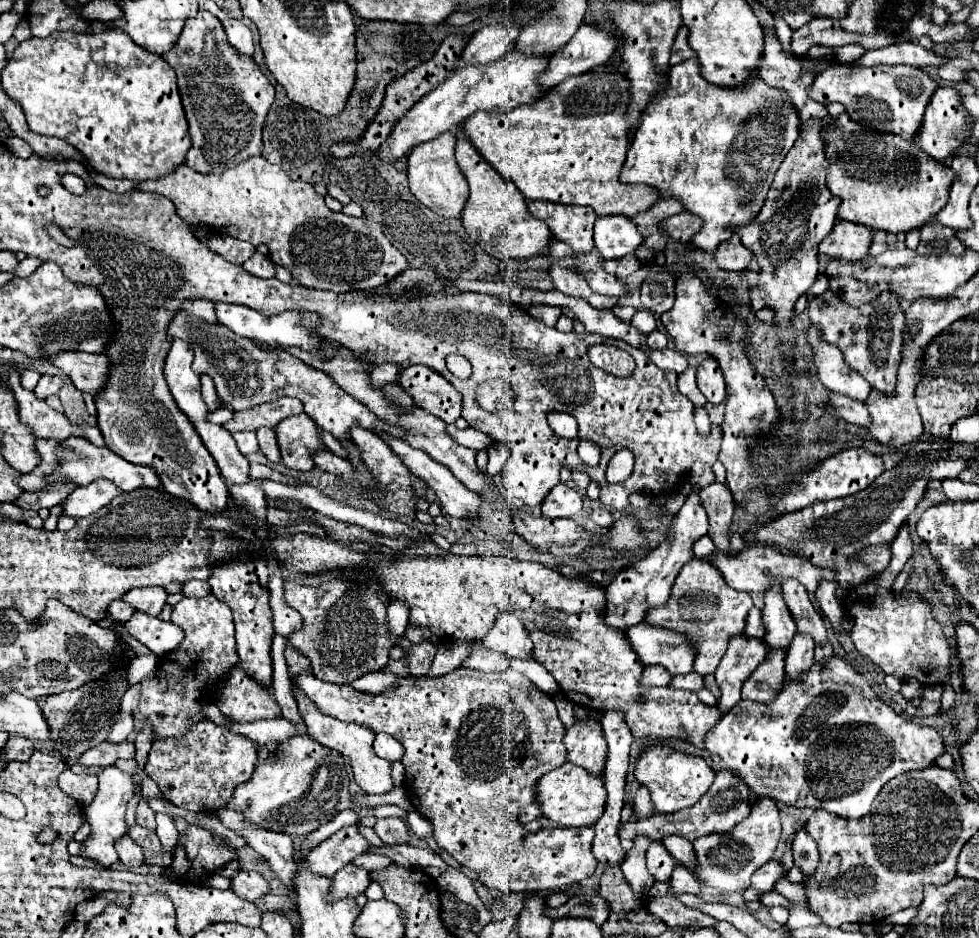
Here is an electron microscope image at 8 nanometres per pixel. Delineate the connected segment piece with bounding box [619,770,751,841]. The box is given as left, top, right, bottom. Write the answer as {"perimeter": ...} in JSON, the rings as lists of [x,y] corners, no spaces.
{"perimeter":[[[721,770],[715,776],[713,786],[707,790],[705,796],[701,796],[701,800],[697,804],[693,804],[691,808],[673,812],[669,816],[649,816],[649,818],[635,818],[631,816],[629,822],[619,824],[619,838],[637,838],[637,836],[647,836],[651,840],[659,841],[667,834],[679,834],[687,840],[695,840],[699,836],[709,836],[715,832],[729,832],[733,826],[737,826],[743,818],[749,816],[749,792],[745,792],[745,784],[741,784],[741,780],[737,780],[737,776],[733,776],[733,772]]]}

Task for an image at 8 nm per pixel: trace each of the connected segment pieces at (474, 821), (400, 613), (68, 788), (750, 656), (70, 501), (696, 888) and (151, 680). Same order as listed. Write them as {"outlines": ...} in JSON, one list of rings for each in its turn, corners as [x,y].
{"outlines":[[[[457,668],[453,672],[449,672],[447,676],[437,676],[437,678],[403,678],[401,684],[397,684],[397,688],[381,692],[381,694],[369,694],[369,692],[359,692],[355,688],[351,688],[349,684],[329,684],[323,680],[317,680],[313,674],[303,672],[301,676],[297,676],[297,686],[317,704],[317,708],[321,708],[321,712],[343,720],[343,722],[357,722],[363,724],[367,728],[371,728],[375,734],[385,732],[389,736],[393,736],[395,740],[399,740],[405,748],[405,754],[401,758],[401,764],[405,766],[405,792],[413,804],[413,808],[425,816],[433,828],[435,828],[435,842],[439,848],[447,850],[461,866],[467,866],[471,870],[477,872],[477,878],[493,890],[499,890],[503,894],[509,892],[541,892],[541,890],[557,890],[563,886],[573,886],[577,882],[581,882],[583,878],[589,878],[595,874],[597,870],[597,860],[591,852],[591,842],[593,842],[592,827],[577,828],[541,828],[535,834],[525,830],[519,820],[517,820],[517,812],[529,804],[529,800],[533,800],[533,786],[537,782],[537,778],[541,778],[545,772],[551,772],[553,768],[557,768],[559,764],[565,764],[565,744],[563,744],[563,734],[565,734],[565,726],[561,724],[559,716],[557,716],[557,708],[553,706],[553,700],[549,696],[545,696],[543,692],[537,692],[537,688],[533,688],[533,684],[529,684],[529,680],[525,680],[525,676],[521,676],[515,670],[507,670],[507,672],[479,672],[479,670],[465,670],[465,668]]],[[[391,600],[389,608],[387,608],[387,630],[389,630],[389,636],[403,636],[405,628],[407,628],[407,622],[409,622],[407,606]]],[[[65,770],[59,776],[59,786],[67,796],[77,800],[81,806],[89,806],[97,792],[97,776],[73,774],[71,770]]],[[[741,634],[737,640],[729,642],[729,656],[725,656],[715,672],[715,680],[721,690],[721,698],[717,702],[721,714],[729,712],[729,708],[741,700],[743,680],[759,666],[759,662],[765,660],[765,654],[767,650],[763,640]]],[[[97,480],[89,486],[75,488],[63,502],[63,516],[85,518],[109,504],[119,494],[121,490],[117,490],[115,484],[109,484],[109,480]]],[[[683,866],[675,868],[675,872],[671,874],[671,878],[669,878],[667,884],[669,884],[669,890],[673,894],[693,892],[695,896],[701,896],[701,884],[699,884],[699,880],[689,870],[685,870]]],[[[213,594],[205,598],[183,598],[173,606],[171,622],[185,632],[185,638],[175,650],[159,658],[153,676],[139,682],[139,706],[131,712],[135,726],[127,736],[127,742],[135,742],[137,730],[141,730],[145,724],[151,726],[153,740],[183,738],[191,724],[207,720],[207,714],[201,710],[201,702],[213,702],[219,682],[239,662],[235,652],[231,610]]]]}

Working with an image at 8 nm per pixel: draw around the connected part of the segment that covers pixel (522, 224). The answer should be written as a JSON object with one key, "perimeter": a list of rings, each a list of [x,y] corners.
{"perimeter":[[[461,126],[457,128],[457,148],[455,158],[459,170],[469,182],[469,200],[463,210],[463,226],[473,242],[477,242],[489,256],[499,260],[531,260],[545,256],[551,242],[549,226],[529,214],[523,194],[513,182],[507,182],[495,168],[491,168],[475,152],[469,140],[465,140]]]}

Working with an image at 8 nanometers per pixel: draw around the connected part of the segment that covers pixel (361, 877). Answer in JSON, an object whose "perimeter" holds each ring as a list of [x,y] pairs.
{"perimeter":[[[345,866],[341,868],[333,880],[331,880],[331,888],[329,888],[329,900],[343,900],[343,898],[357,898],[361,892],[365,892],[365,888],[369,886],[369,870],[357,868],[357,866]]]}

